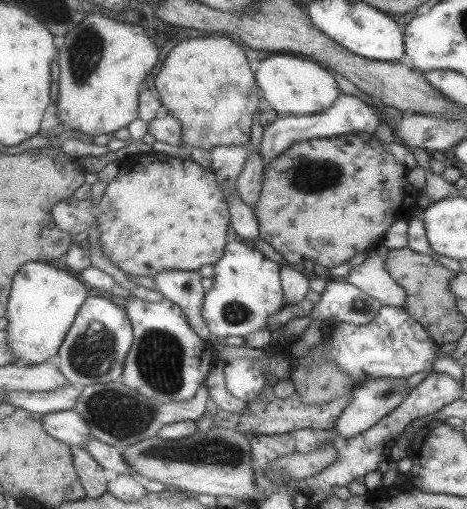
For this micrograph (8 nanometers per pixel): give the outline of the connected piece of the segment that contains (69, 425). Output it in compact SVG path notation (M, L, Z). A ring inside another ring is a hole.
M75 410L41 414L41 421L47 434L70 446L77 445L83 449L92 437L87 421Z

